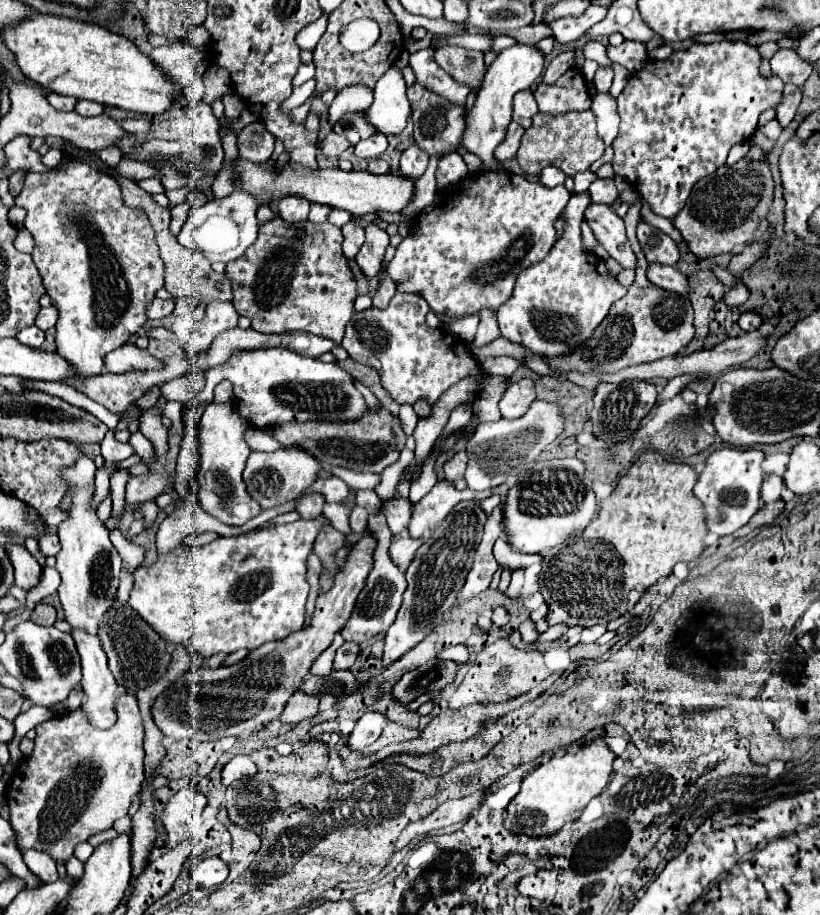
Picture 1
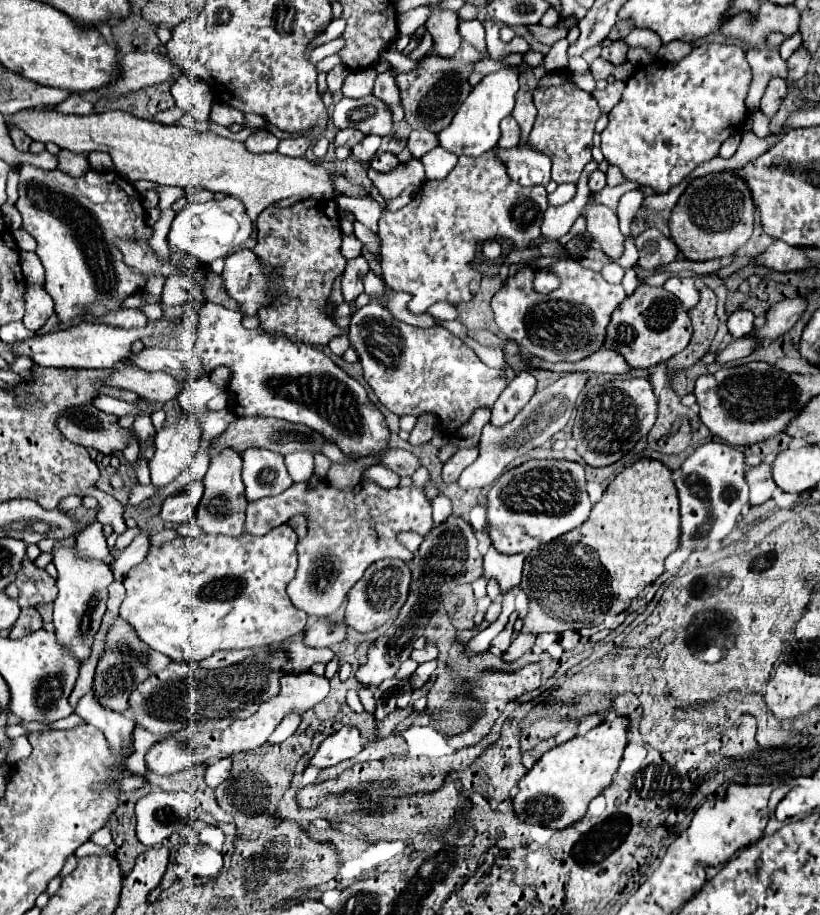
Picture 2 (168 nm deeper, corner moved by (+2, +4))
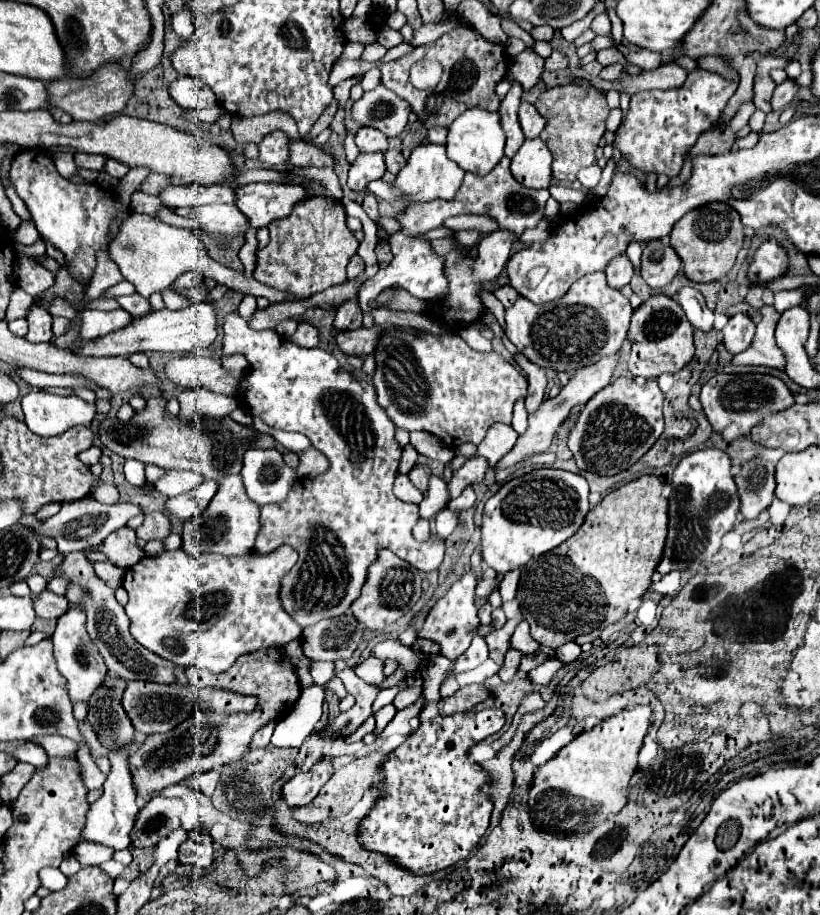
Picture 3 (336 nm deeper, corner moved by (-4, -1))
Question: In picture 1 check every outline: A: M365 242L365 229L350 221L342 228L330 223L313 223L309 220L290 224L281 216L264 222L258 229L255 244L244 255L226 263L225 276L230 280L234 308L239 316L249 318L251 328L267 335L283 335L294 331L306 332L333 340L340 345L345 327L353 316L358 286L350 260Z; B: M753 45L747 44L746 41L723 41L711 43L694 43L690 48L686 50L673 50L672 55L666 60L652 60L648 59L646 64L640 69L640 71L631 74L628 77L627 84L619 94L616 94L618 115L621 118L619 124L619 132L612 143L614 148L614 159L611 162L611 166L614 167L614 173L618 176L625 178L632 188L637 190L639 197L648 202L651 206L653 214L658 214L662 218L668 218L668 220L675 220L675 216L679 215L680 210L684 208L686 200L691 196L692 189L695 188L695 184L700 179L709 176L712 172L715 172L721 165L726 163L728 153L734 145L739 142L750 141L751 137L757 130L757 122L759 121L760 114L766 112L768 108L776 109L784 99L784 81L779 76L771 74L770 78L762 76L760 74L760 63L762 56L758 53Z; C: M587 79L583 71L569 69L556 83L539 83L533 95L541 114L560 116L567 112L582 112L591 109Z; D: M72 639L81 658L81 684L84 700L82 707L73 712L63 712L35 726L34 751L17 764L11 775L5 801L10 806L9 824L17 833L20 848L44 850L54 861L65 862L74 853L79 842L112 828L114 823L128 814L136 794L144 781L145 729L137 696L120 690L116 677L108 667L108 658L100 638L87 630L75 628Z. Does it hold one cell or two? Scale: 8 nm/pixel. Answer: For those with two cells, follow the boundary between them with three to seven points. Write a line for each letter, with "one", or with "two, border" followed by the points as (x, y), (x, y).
A: two, border (341, 228), (341, 247), (344, 255), (349, 260)
B: one
C: one
D: two, border (120, 690), (112, 705), (114, 722), (111, 726), (97, 727), (87, 717), (82, 706)

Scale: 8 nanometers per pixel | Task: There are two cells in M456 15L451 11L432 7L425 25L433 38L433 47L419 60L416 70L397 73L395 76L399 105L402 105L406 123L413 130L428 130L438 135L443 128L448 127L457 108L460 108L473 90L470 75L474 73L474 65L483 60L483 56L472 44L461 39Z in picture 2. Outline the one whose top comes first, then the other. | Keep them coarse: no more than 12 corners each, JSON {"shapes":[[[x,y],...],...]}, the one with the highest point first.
{"shapes":[[[432,7],[425,25],[440,56],[461,46],[456,15]],[[472,44],[397,73],[406,123],[438,135],[471,90]]]}

